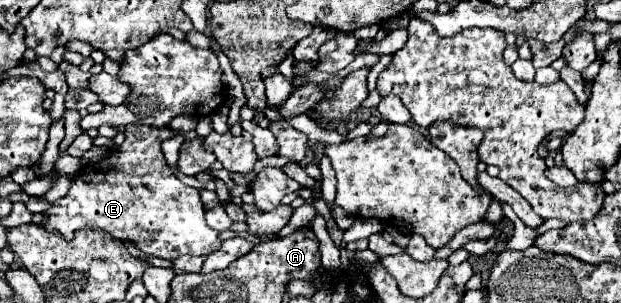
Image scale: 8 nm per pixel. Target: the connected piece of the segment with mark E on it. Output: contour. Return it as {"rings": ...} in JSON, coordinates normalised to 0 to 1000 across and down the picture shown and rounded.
{"rings":[[[208,409],[201,422],[201,469],[192,482],[192,495],[176,502],[156,541],[137,548],[134,568],[124,587],[118,587],[108,647],[92,660],[72,700],[79,719],[69,733],[69,746],[82,766],[95,759],[105,785],[118,785],[118,766],[130,752],[159,752],[176,766],[182,785],[214,792],[224,825],[266,858],[282,858],[295,838],[333,845],[337,832],[349,825],[356,812],[356,792],[349,759],[330,739],[330,686],[320,627],[298,614],[291,594],[285,594],[285,581],[266,535],[259,469],[282,442],[285,436],[275,422],[240,422],[230,409]]]}

